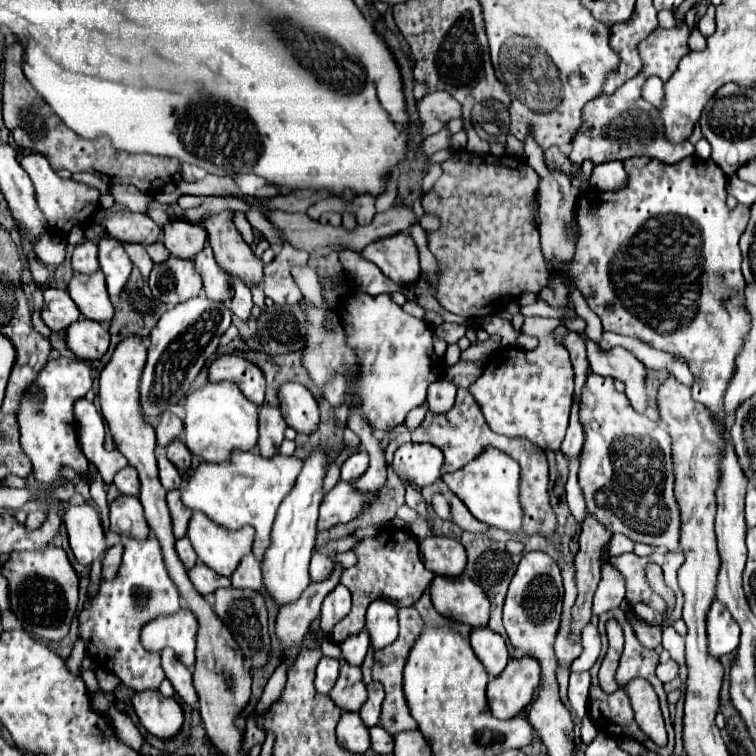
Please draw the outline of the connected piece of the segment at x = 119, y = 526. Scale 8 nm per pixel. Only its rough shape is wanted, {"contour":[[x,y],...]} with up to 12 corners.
{"contour":[[138,498],[110,504],[110,530],[146,540],[150,528]]}

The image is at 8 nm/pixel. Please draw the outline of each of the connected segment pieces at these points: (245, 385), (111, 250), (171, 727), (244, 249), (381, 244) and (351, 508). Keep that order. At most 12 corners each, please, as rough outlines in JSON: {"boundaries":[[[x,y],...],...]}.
{"boundaries":[[[224,354],[208,370],[210,382],[230,380],[254,404],[264,402],[262,370]],[[110,236],[98,242],[98,262],[110,300],[120,298],[132,262],[124,244]],[[160,690],[134,694],[132,706],[150,734],[168,740],[182,730],[178,700]],[[232,212],[202,222],[218,266],[246,286],[264,262],[232,222]],[[410,234],[368,244],[362,256],[396,284],[420,278]],[[338,482],[320,506],[318,530],[348,524],[378,496]]]}

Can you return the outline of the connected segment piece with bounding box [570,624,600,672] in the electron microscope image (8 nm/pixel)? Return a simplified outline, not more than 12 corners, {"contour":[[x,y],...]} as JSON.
{"contour":[[594,624],[582,630],[584,650],[570,670],[588,670],[600,654],[600,636]]}

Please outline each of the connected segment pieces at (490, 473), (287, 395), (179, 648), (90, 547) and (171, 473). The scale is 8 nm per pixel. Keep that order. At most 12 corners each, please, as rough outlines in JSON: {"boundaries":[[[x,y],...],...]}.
{"boundaries":[[[496,448],[444,484],[474,518],[518,534],[520,466]],[[298,382],[280,388],[280,410],[290,428],[312,434],[320,410]],[[190,610],[142,628],[148,652],[172,648],[194,666],[198,620]],[[88,504],[64,512],[70,548],[88,566],[106,552],[100,516]],[[158,454],[160,480],[166,490],[180,488],[180,472]]]}

